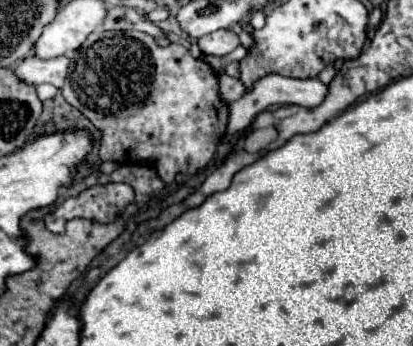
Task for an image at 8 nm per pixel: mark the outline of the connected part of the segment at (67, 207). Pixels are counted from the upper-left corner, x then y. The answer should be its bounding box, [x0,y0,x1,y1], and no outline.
[45,183,135,233]

